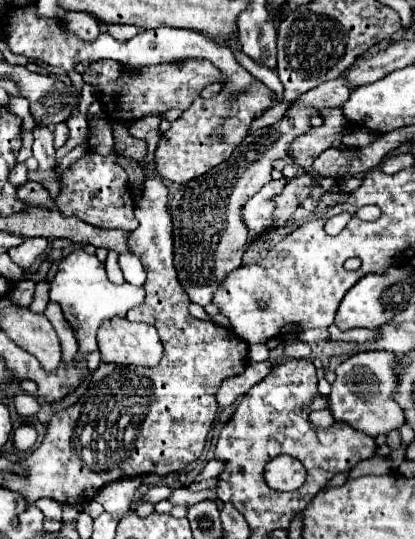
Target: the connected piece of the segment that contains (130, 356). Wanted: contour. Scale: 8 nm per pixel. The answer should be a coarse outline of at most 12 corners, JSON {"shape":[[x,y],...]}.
{"shape":[[119,317],[101,323],[105,363],[155,367],[155,327]]}

